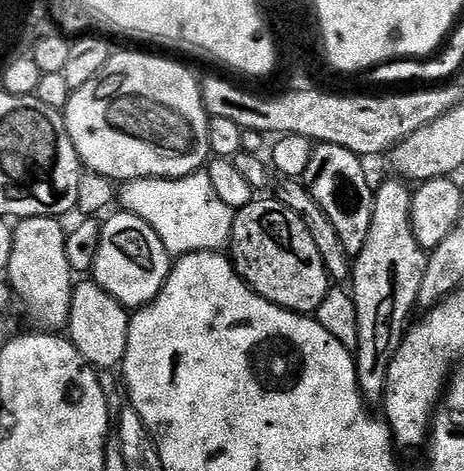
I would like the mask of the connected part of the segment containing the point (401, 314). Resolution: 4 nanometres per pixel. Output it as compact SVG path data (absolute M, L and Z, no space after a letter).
M388 180L374 192L374 218L370 222L370 234L366 238L366 246L354 257L350 277L350 291L358 308L358 346L354 349L356 377L360 383L360 391L365 401L383 401L384 387L388 384L390 362L396 355L400 341L404 339L409 327L408 315L417 307L418 286L422 286L422 278L426 274L429 253L418 242L412 229L412 197L413 193L403 184L405 181Z

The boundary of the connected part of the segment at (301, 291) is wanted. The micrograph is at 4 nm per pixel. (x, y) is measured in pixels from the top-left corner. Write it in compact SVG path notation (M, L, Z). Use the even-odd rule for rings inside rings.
M254 198L246 207L239 209L232 218L232 238L230 241L230 259L236 265L236 272L245 280L252 289L256 291L262 298L266 298L271 304L276 304L279 308L284 308L288 312L299 312L301 314L315 314L318 306L322 306L322 298L326 298L328 289L330 287L330 277L322 254L318 250L318 246L314 246L314 238L310 234L310 230L306 226L306 222L298 214L294 214L294 210L290 210L290 206L284 204L283 199L276 198L276 200L260 200Z

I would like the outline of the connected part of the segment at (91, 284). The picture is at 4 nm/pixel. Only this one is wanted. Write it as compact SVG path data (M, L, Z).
M84 278L72 289L70 314L66 325L67 339L82 354L86 363L97 370L116 370L123 365L128 345L129 309L111 296L95 279Z

